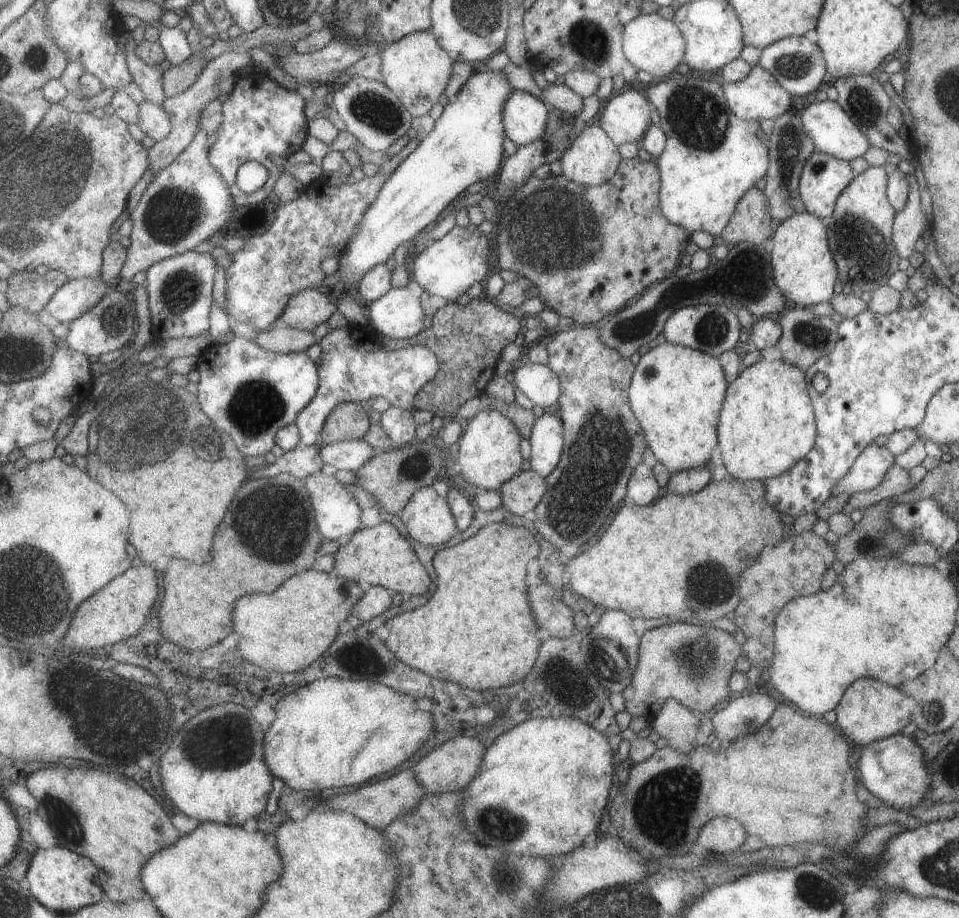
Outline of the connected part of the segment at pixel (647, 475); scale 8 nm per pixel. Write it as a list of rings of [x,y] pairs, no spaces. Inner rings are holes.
[[[641,462],[629,479],[627,501],[639,506],[651,504],[659,494],[659,487],[653,471]]]

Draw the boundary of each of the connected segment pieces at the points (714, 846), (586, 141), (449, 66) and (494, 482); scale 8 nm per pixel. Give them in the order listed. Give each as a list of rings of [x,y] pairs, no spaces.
[[[713,817],[698,832],[696,844],[710,853],[737,851],[747,836],[742,824],[731,817]]]
[[[588,124],[562,156],[563,174],[588,186],[607,183],[623,160],[612,139],[600,126]]]
[[[432,30],[412,32],[396,43],[389,44],[382,52],[382,57],[385,83],[400,96],[401,102],[414,117],[428,115],[433,110],[439,98],[446,94],[456,66],[453,57],[441,46]]]
[[[492,408],[479,412],[471,418],[465,432],[461,434],[461,442],[457,459],[452,469],[457,469],[463,478],[477,487],[477,490],[497,490],[523,472],[523,454],[521,454],[523,438],[505,414]]]

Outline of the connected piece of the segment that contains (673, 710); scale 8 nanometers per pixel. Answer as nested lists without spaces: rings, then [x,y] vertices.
[[[668,698],[663,703],[656,717],[649,724],[659,737],[665,738],[667,746],[675,749],[677,752],[689,752],[701,740],[698,734],[700,716],[692,710],[685,708],[674,698]]]

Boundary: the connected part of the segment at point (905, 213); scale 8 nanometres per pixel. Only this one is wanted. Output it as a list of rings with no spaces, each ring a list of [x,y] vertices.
[[[913,174],[909,177],[907,200],[902,209],[895,212],[892,222],[892,243],[900,258],[913,254],[921,232],[929,228],[925,212],[921,208],[917,181]]]

